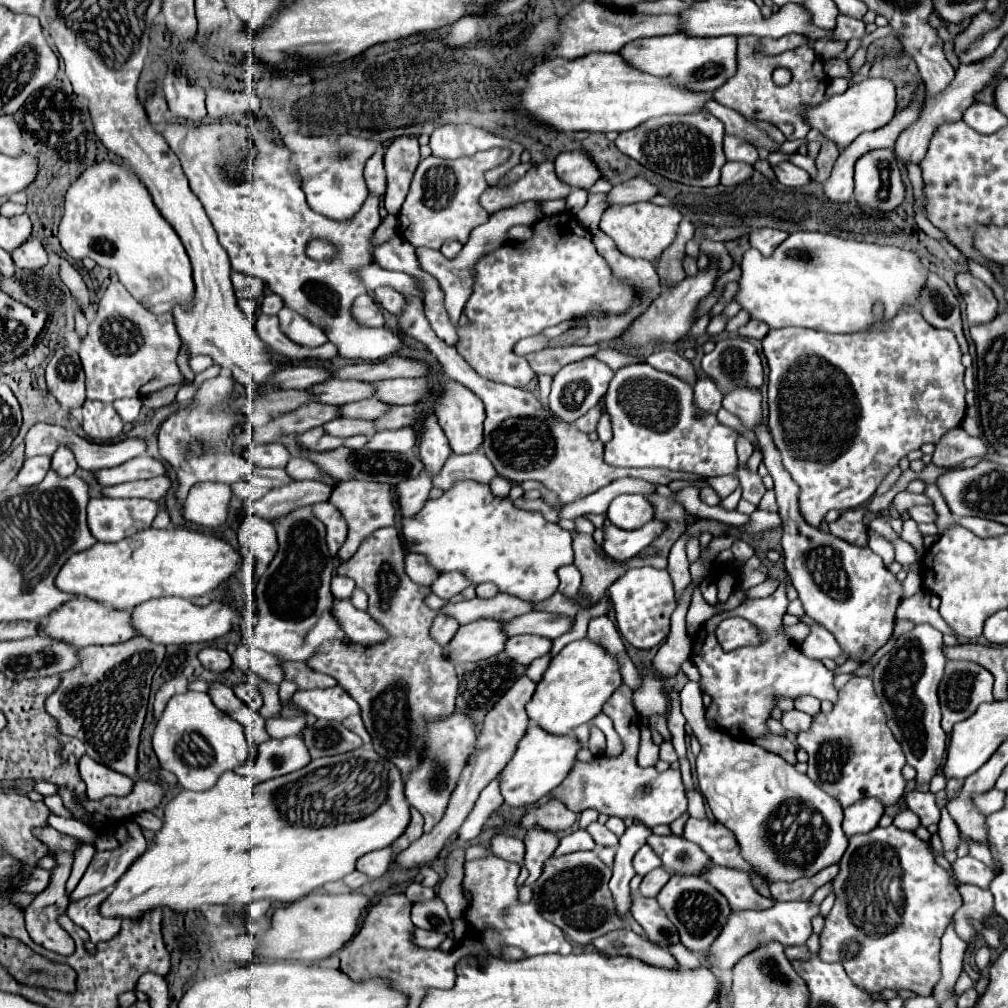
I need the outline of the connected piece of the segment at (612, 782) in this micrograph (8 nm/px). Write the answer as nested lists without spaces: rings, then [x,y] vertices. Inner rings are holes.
[[[619,685],[617,691],[603,705],[603,713],[611,717],[617,735],[621,737],[623,751],[615,757],[595,755],[593,761],[583,763],[575,761],[575,767],[563,779],[559,787],[549,793],[549,799],[561,801],[573,813],[583,813],[585,809],[595,809],[609,817],[619,819],[637,819],[647,827],[657,827],[663,823],[673,823],[679,815],[687,811],[687,797],[683,791],[681,773],[667,769],[657,771],[655,767],[639,767],[637,751],[639,751],[639,715],[633,711],[631,703],[633,691],[627,685]]]

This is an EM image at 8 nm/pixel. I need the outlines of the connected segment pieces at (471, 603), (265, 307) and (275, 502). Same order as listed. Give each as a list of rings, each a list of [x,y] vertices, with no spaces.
[[[497,593],[491,599],[469,599],[469,601],[461,601],[461,603],[451,603],[447,601],[445,607],[439,611],[441,615],[453,617],[457,619],[461,625],[465,623],[473,623],[477,619],[513,619],[517,615],[529,613],[533,609],[531,603],[523,603],[521,599],[515,599],[513,595],[507,593]]]
[[[267,293],[261,303],[261,311],[267,315],[277,315],[283,309],[283,299],[275,293]]]
[[[293,481],[287,487],[271,489],[267,495],[253,503],[253,511],[267,521],[275,521],[291,511],[313,505],[319,501],[329,501],[333,487],[319,481]]]

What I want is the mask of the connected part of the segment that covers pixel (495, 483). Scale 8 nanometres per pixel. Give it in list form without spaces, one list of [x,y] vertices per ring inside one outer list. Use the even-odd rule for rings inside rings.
[[[497,477],[497,479],[491,479],[489,487],[491,487],[491,491],[493,491],[495,495],[509,495],[511,483],[509,483],[507,479],[503,479],[503,477]]]

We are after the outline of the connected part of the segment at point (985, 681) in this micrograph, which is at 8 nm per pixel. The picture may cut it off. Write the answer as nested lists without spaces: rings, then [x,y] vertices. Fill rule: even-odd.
[[[947,661],[943,681],[939,683],[939,701],[941,701],[941,711],[943,711],[941,727],[943,727],[943,731],[949,733],[955,723],[973,715],[981,703],[991,703],[993,701],[991,691],[993,691],[993,675],[989,671],[985,671],[977,663]]]

